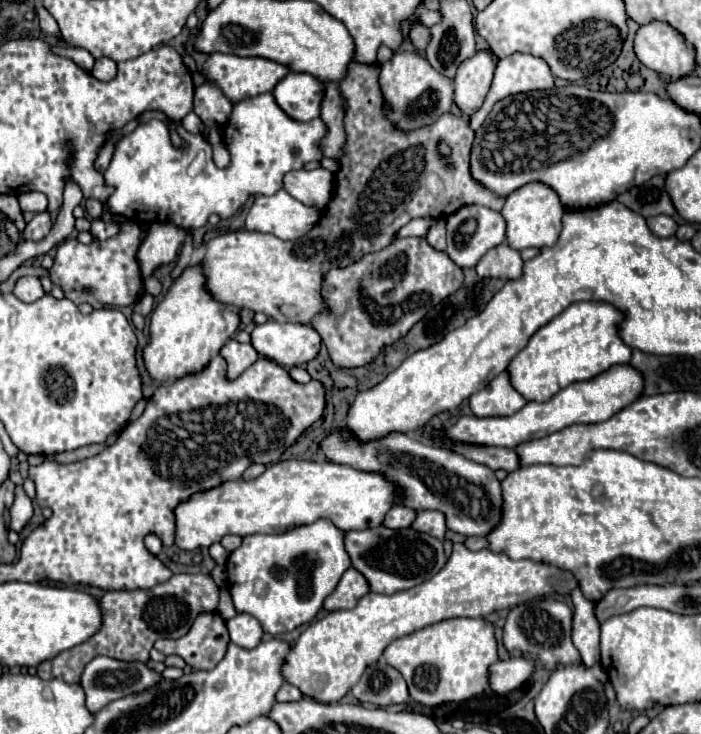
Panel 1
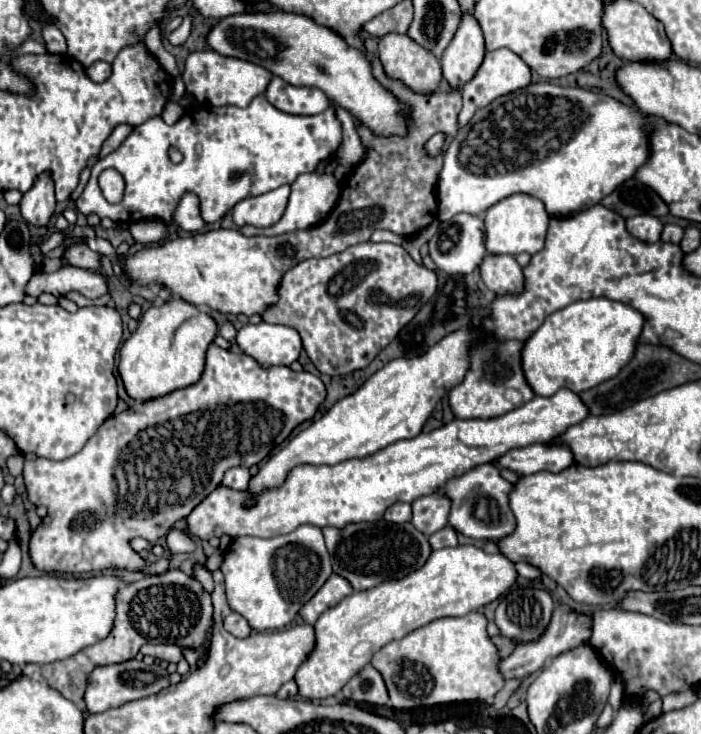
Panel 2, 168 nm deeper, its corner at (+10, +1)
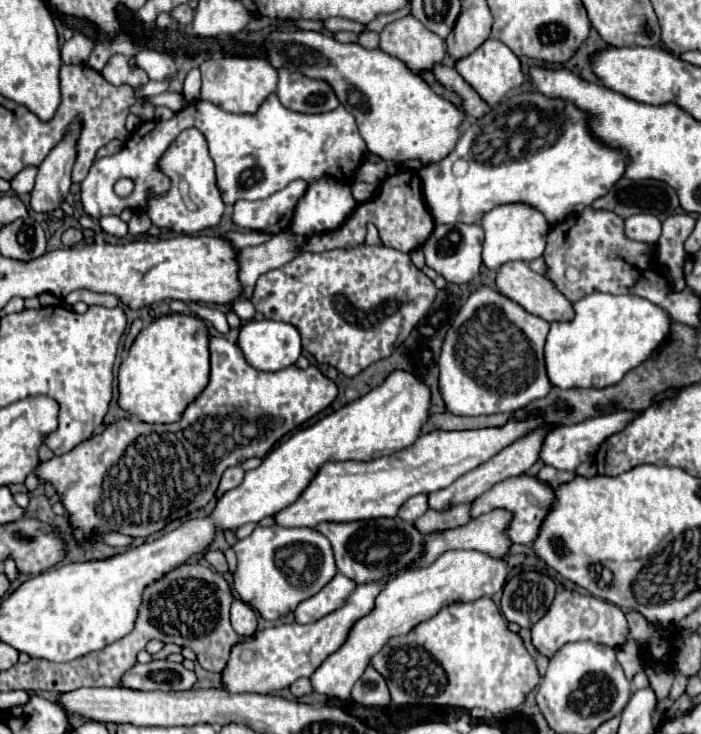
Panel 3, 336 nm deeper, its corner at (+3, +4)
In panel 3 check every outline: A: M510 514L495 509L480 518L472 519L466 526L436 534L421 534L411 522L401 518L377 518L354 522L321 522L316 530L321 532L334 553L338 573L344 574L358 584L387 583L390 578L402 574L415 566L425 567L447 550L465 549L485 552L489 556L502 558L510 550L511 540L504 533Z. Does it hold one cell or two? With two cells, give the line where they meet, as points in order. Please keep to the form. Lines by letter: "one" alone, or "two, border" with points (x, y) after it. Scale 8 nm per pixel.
A: two, border (424, 535), (425, 550), (417, 565)

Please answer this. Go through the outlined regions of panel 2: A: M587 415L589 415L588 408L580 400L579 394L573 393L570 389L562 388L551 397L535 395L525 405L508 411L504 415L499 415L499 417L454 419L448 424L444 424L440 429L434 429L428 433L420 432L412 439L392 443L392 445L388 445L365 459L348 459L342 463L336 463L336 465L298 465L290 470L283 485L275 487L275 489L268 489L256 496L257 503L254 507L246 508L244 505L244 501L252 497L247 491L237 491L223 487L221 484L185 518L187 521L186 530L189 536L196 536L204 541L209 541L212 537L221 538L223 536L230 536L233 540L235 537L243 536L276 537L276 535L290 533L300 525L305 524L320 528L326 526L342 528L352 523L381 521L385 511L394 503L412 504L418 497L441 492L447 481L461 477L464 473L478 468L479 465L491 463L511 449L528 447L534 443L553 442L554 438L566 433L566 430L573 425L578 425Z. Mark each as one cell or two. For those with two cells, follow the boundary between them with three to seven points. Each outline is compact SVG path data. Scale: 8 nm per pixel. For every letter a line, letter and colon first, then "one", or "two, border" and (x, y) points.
A: one

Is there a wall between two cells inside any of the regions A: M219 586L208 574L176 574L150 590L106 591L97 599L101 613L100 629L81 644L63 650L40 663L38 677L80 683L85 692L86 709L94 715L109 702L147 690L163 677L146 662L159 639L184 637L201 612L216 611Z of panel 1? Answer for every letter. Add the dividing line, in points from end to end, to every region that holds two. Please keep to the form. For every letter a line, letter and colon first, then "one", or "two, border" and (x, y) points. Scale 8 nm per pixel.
A: two, border (145, 663), (142, 661), (125, 661), (109, 655), (96, 655), (83, 668), (79, 682)

